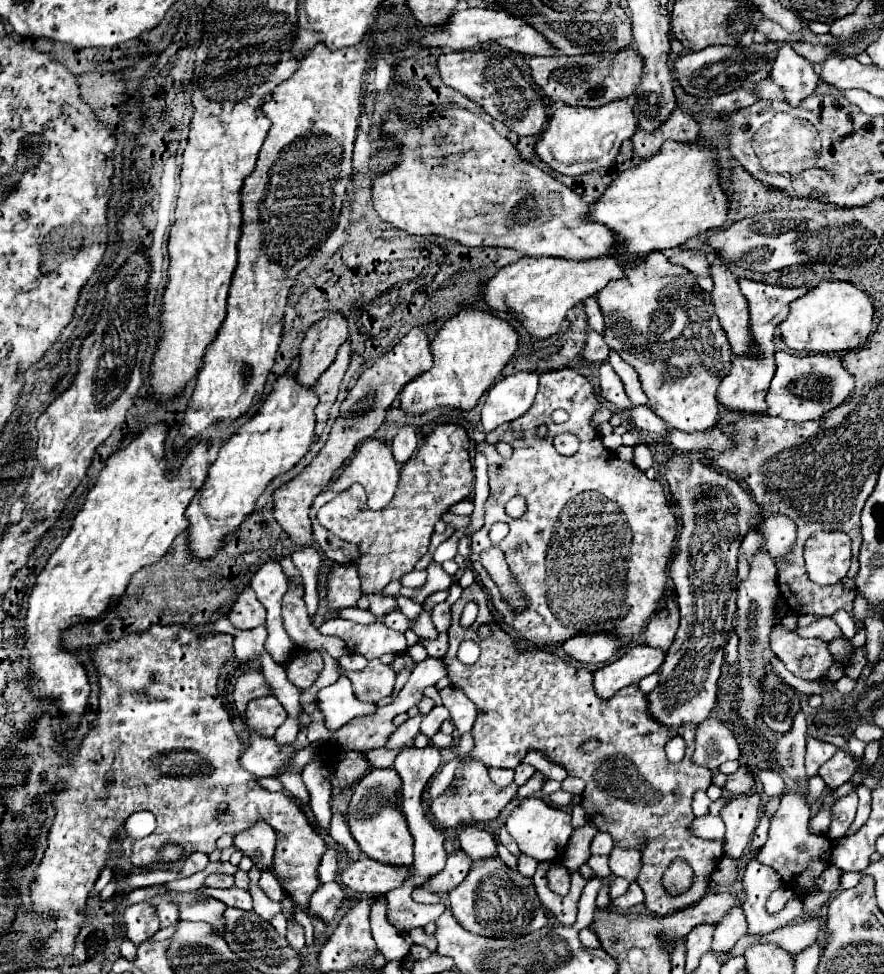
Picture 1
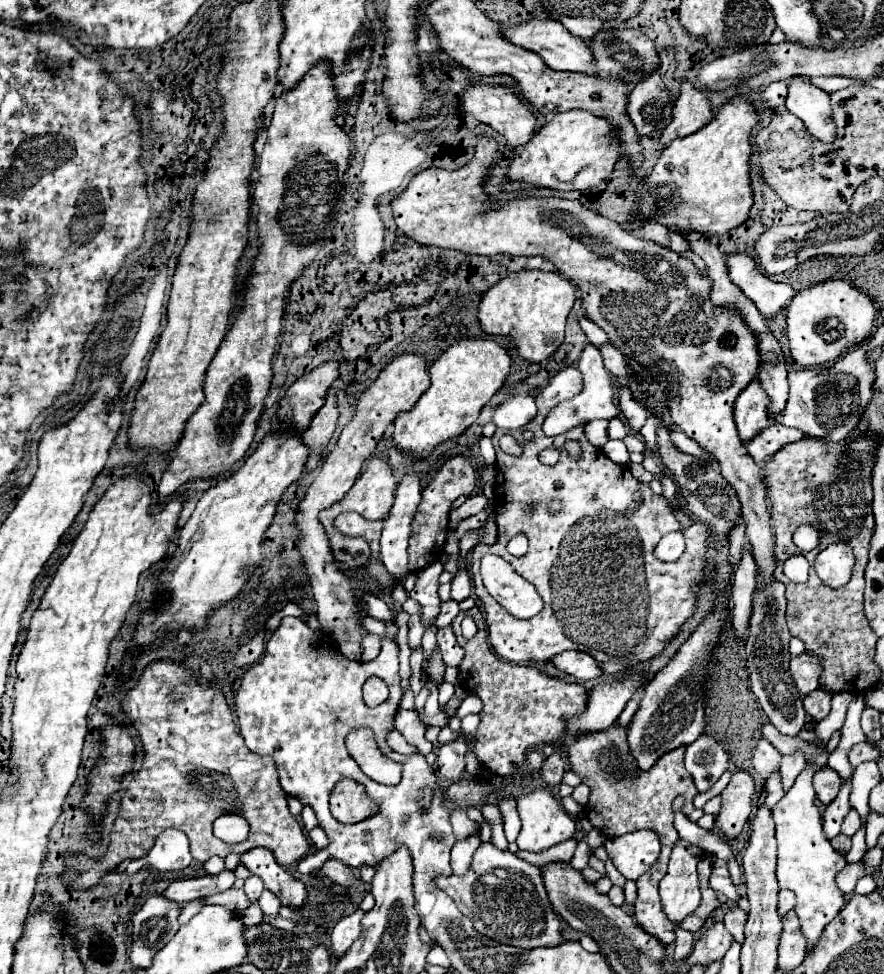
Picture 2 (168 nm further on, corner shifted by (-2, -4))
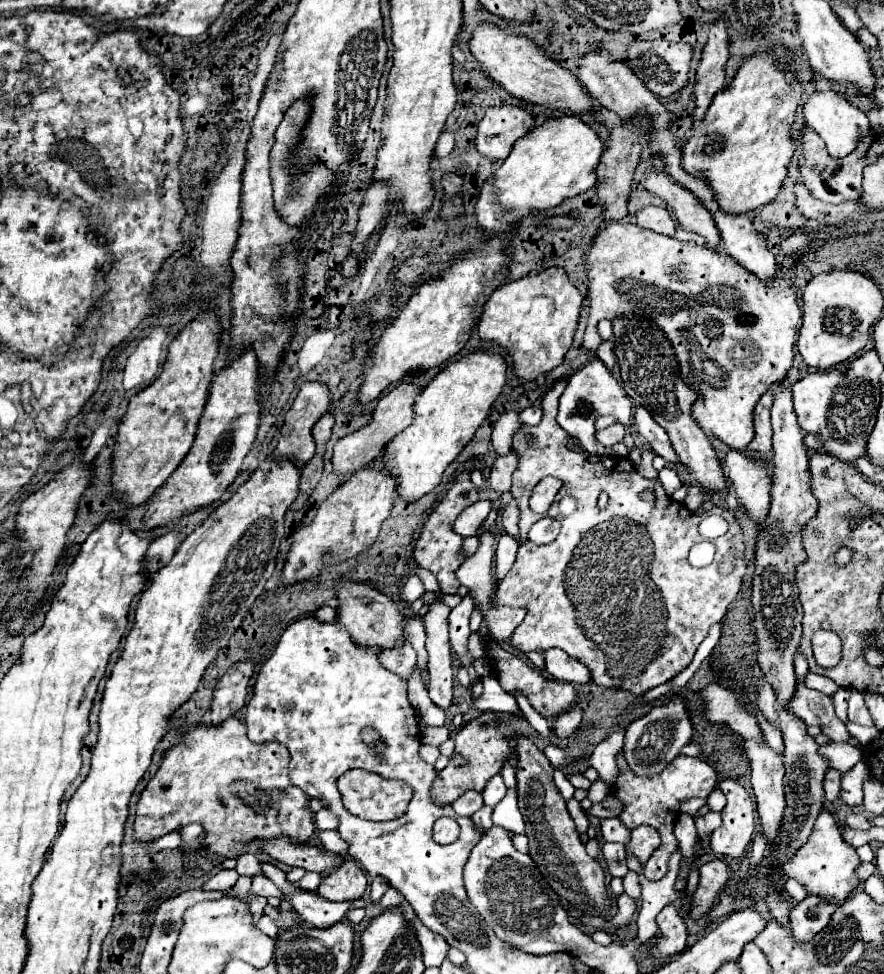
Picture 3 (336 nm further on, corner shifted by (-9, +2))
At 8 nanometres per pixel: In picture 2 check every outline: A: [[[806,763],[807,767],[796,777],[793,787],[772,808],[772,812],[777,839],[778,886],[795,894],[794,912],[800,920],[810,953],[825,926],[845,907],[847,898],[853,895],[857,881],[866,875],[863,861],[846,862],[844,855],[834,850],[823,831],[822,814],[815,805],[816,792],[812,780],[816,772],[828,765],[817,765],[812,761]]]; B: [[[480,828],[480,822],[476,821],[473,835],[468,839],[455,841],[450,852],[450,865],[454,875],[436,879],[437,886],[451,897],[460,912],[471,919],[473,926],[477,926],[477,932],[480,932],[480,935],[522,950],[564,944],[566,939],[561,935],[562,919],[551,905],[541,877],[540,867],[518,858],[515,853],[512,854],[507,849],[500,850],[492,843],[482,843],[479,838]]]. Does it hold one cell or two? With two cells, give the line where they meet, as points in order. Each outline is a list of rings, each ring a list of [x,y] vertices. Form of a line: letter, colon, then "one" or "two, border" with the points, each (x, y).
A: two, border (848, 863), (835, 876), (836, 886), (848, 896)
B: two, border (481, 842), (473, 852), (468, 869), (462, 874), (454, 875)

